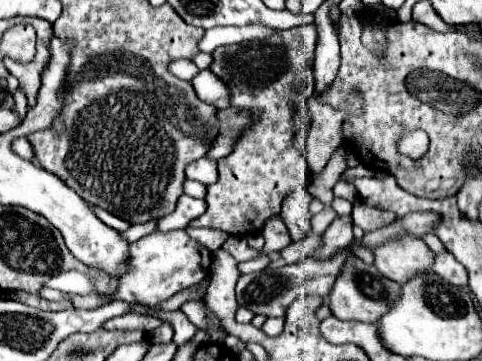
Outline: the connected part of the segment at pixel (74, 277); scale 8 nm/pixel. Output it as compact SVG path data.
M63 272L55 278L51 278L45 285L48 288L63 290L63 292L71 292L71 294L93 294L97 292L95 286L91 286L91 278L87 274L81 272Z

